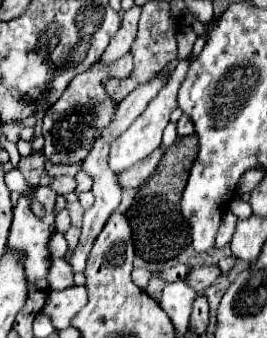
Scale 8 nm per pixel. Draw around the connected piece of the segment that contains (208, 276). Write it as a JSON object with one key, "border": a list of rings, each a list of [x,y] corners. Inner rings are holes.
{"border":[[[192,267],[186,275],[186,283],[198,291],[198,293],[204,293],[204,289],[214,283],[214,279],[218,279],[220,275],[220,269],[218,267]]]}

